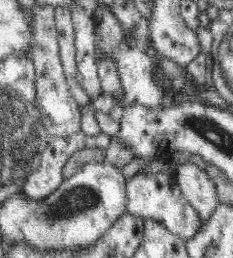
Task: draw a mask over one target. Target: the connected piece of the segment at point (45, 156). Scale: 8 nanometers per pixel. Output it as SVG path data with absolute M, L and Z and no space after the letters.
M82 130L72 134L69 138L50 138L47 147L41 151L38 166L23 185L25 198L31 201L41 201L53 193L63 179L63 165L67 163L69 155L74 151L89 149L96 151L104 159L106 149L112 136L101 132L97 137L85 134Z

